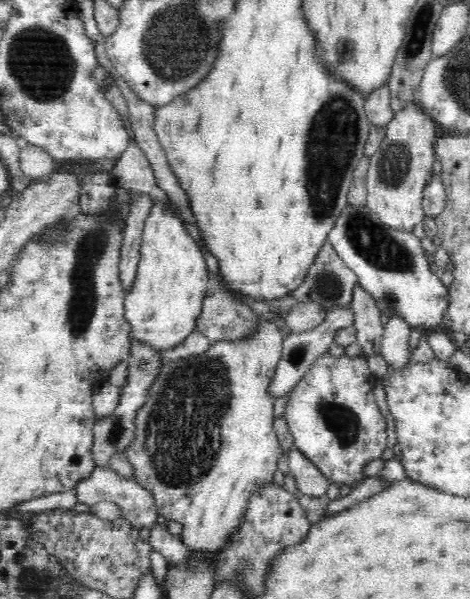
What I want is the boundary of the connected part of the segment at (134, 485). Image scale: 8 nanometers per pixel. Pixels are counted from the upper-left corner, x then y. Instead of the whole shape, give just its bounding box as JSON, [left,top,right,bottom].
[75,468,158,528]

